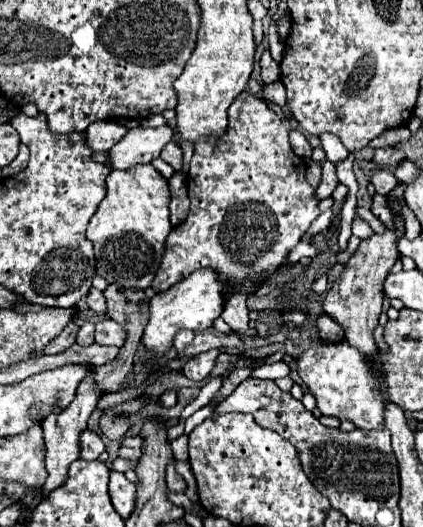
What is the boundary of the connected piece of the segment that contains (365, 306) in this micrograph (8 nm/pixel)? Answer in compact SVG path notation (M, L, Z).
M388 201L388 209L392 213L394 229L388 229L378 235L374 233L368 239L362 239L356 253L350 257L348 265L344 267L338 281L332 285L323 302L323 310L330 315L344 330L344 337L352 347L356 347L362 355L374 357L378 353L378 345L374 341L374 327L378 327L378 317L382 311L384 295L382 295L382 283L386 275L390 273L390 267L400 257L398 251L398 237L404 235L404 219L400 213L396 213Z

